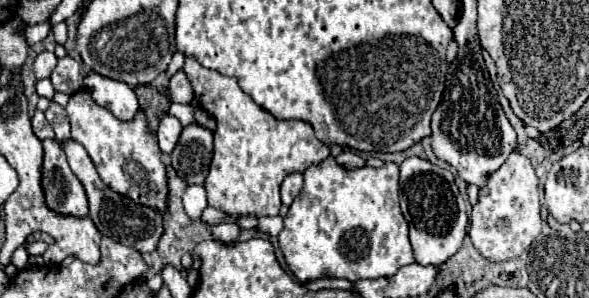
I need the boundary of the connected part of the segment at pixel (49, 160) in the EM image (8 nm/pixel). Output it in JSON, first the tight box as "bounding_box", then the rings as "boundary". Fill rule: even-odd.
{"bounding_box":[41,140,89,218],"boundary":[[[43,140],[43,152],[45,156],[41,166],[41,184],[45,204],[61,216],[85,218],[89,214],[85,188],[71,172],[65,152],[55,140]]]}

